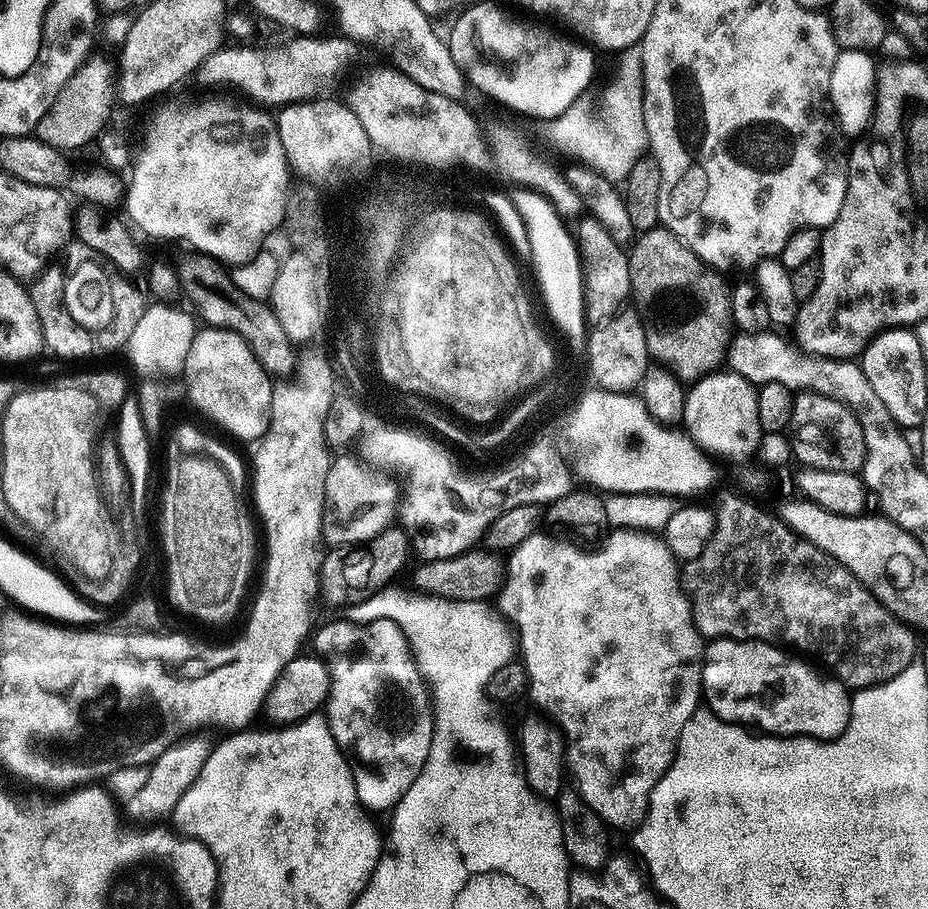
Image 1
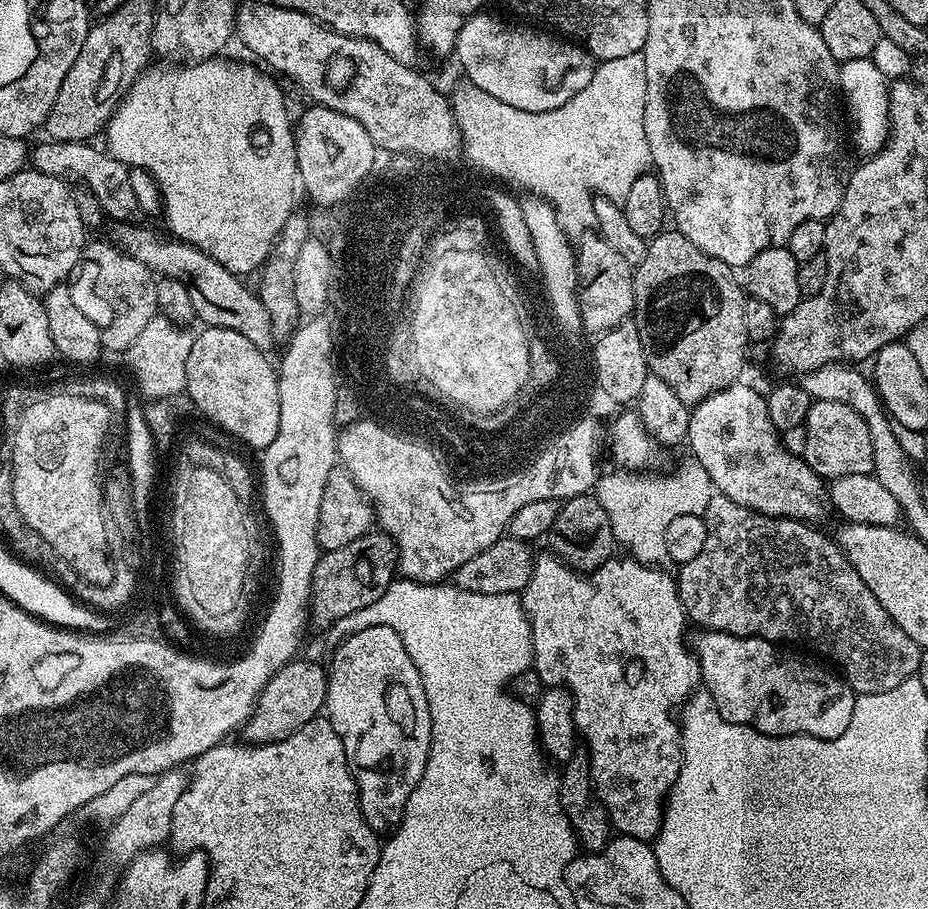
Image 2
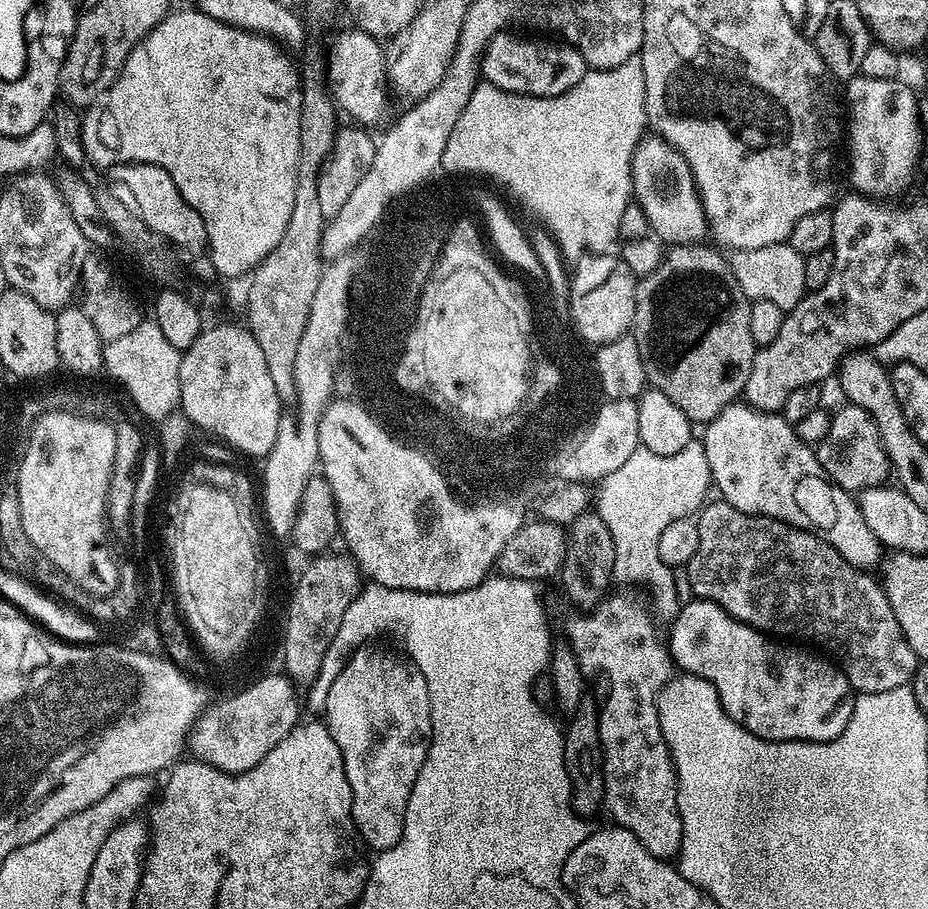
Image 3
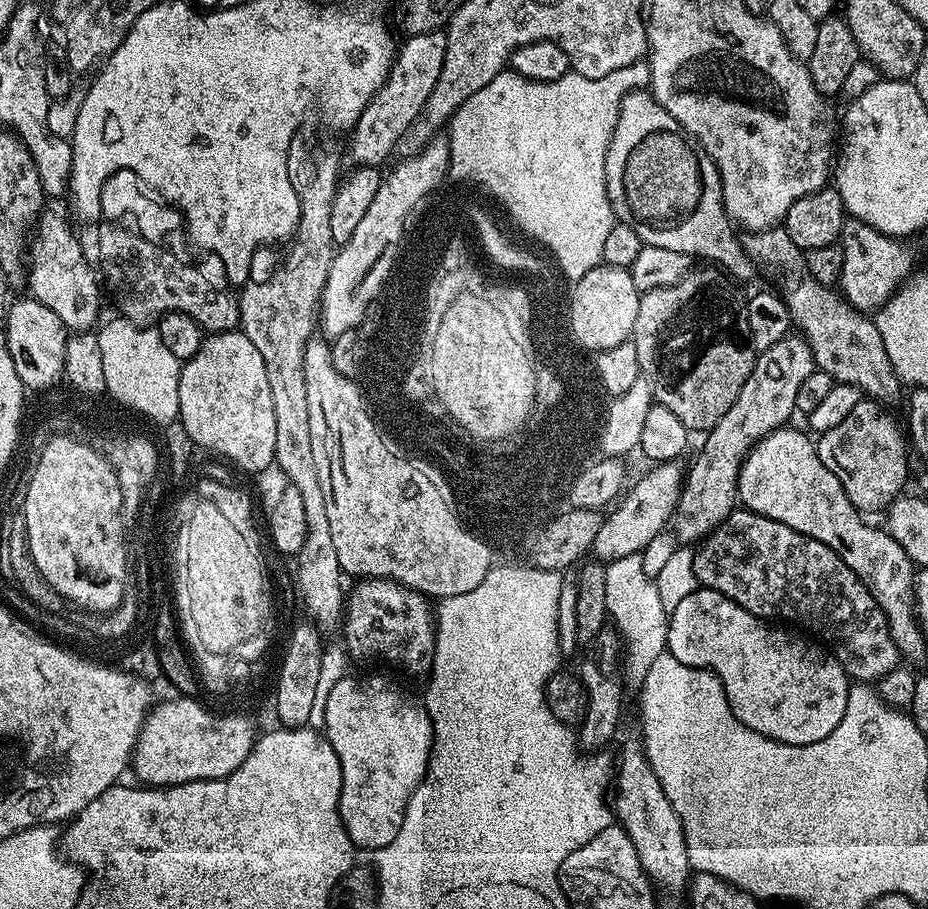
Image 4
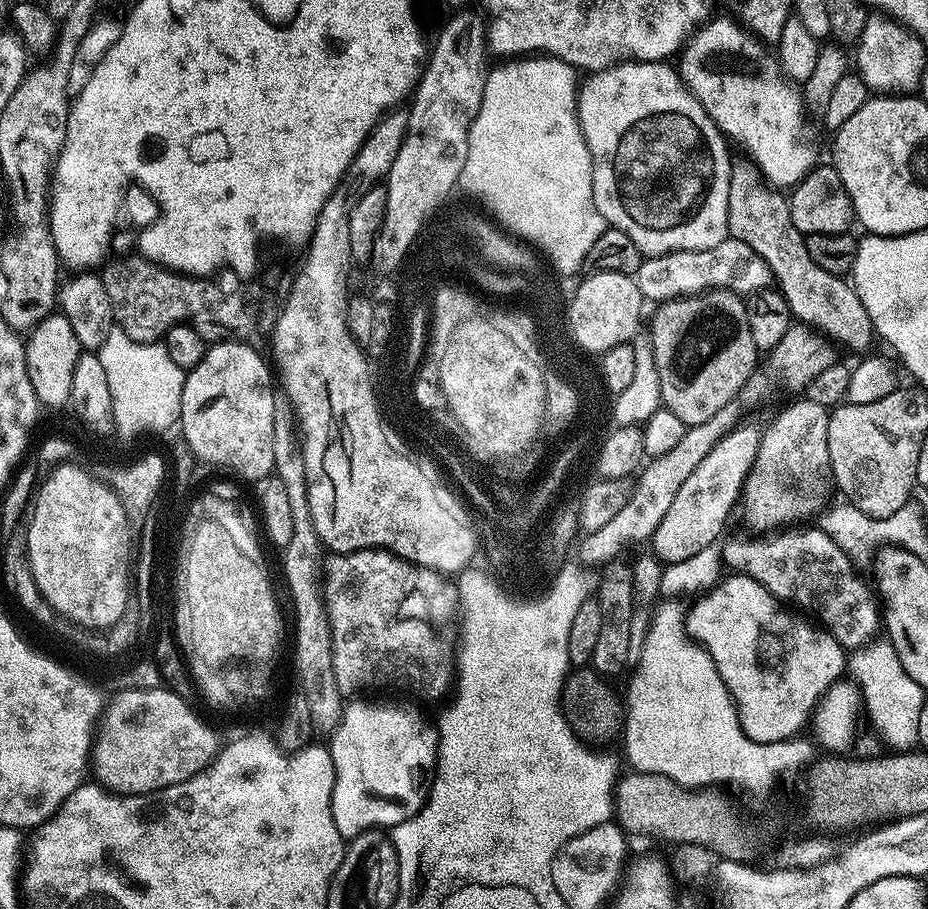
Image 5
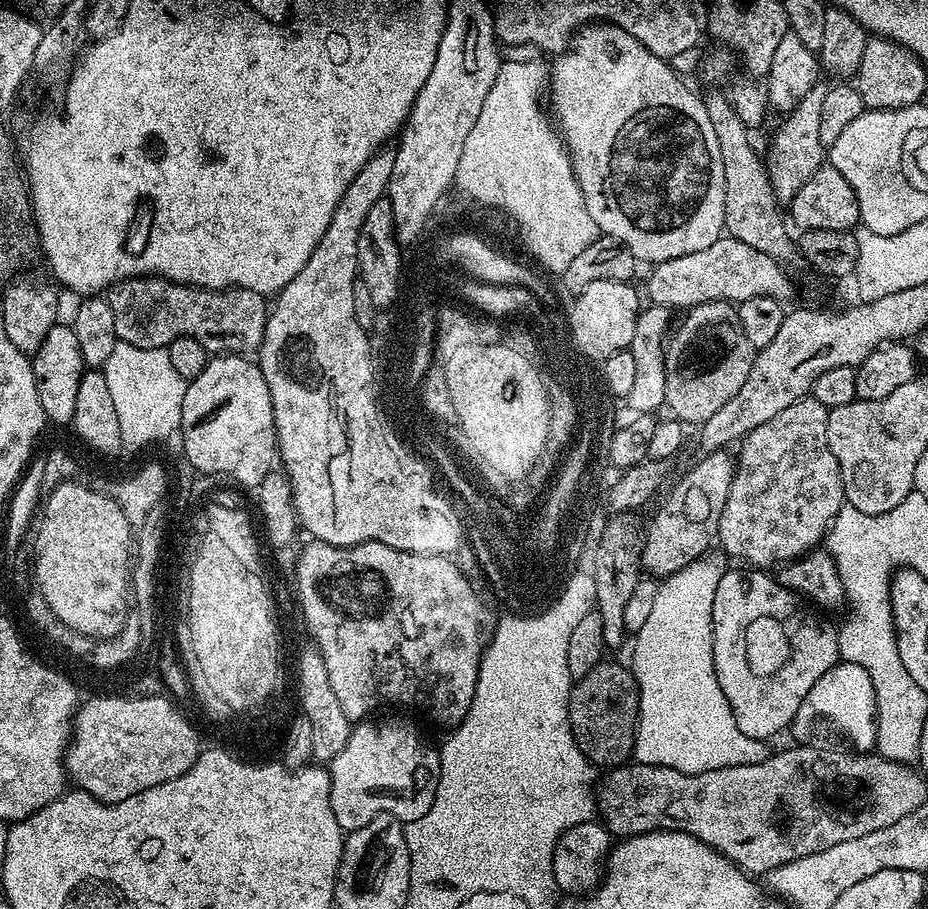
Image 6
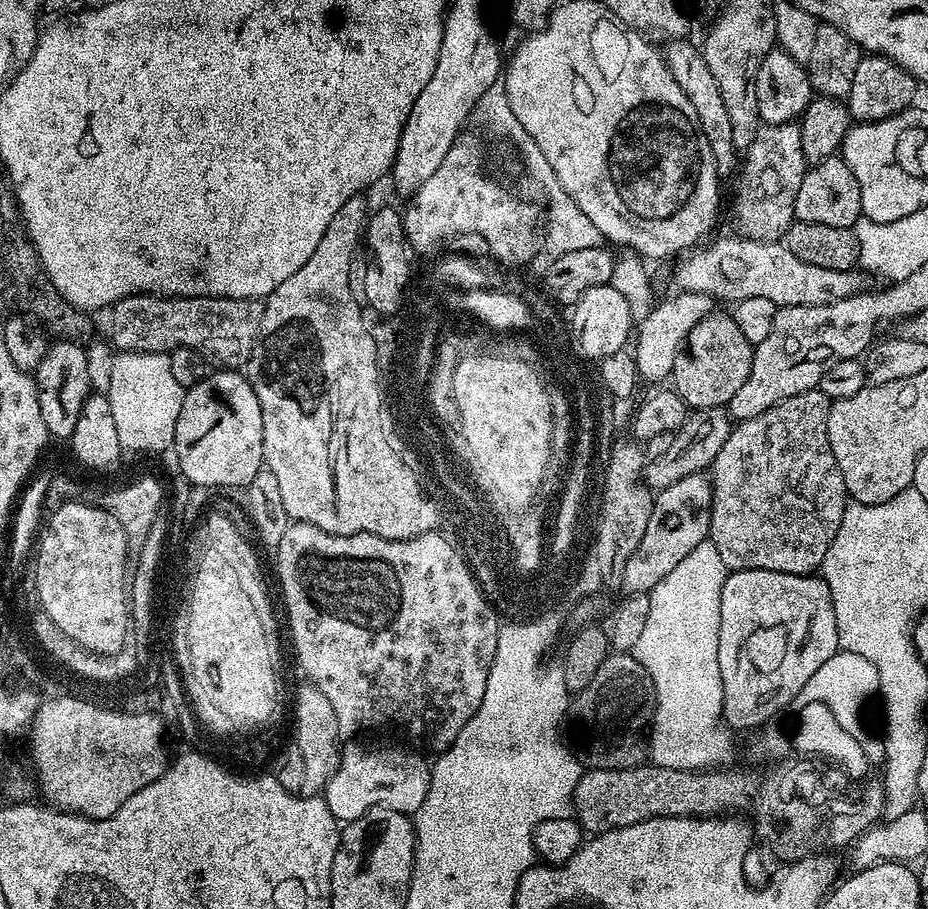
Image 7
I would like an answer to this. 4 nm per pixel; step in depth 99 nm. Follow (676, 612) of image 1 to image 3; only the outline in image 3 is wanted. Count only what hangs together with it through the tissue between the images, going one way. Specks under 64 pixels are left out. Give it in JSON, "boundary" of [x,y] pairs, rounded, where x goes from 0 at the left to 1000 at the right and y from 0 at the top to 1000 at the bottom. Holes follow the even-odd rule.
{"boundary":[[[666,650],[670,651],[652,656],[643,669],[621,675],[612,686],[610,707],[635,745],[648,739],[655,751],[651,774],[649,770],[644,779],[651,831],[651,889],[700,939],[723,947],[733,936],[735,900],[728,881],[728,844],[713,812],[707,766],[726,743],[724,718],[713,695],[707,692],[708,683],[699,666],[680,656],[680,650]]]}

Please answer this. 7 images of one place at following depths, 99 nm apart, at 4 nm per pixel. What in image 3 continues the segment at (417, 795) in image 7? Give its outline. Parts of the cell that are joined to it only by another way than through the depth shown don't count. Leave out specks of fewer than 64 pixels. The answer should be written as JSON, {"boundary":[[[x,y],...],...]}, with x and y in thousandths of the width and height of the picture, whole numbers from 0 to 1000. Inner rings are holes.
{"boundary":[[[400,713],[395,714],[397,722],[380,719],[369,741],[360,746],[356,763],[351,767],[347,792],[369,829],[373,856],[379,870],[379,899],[388,914],[388,923],[398,934],[413,935],[425,931],[425,926],[433,922],[442,869],[446,869],[450,847],[455,847],[455,838],[459,838],[461,818],[466,814],[466,787],[459,746],[443,725],[436,724],[430,716]]]}

